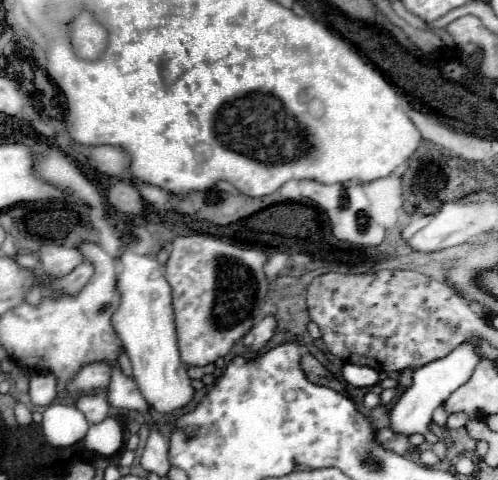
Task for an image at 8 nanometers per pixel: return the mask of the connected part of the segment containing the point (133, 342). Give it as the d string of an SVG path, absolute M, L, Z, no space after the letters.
M127 242L119 256L121 272L117 276L119 306L113 314L113 328L123 342L131 364L133 378L143 398L161 414L171 414L193 400L193 386L187 366L179 358L175 316L171 304L171 286L165 278L165 266L151 254L137 254L135 242Z

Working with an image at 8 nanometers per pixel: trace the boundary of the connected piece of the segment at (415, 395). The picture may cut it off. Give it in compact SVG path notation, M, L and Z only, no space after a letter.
M465 342L465 344L457 346L449 356L445 356L441 360L433 360L433 362L429 362L423 368L417 368L413 372L413 384L411 384L411 388L405 394L401 394L399 400L393 404L393 410L391 410L391 428L395 432L407 434L407 436L417 434L417 432L429 436L427 426L431 422L433 410L439 404L443 404L459 386L463 386L471 378L471 374L475 370L475 366L479 364L479 360L481 360L481 348L479 348L479 344Z

